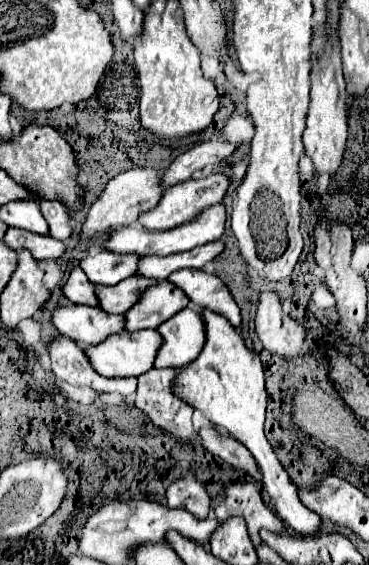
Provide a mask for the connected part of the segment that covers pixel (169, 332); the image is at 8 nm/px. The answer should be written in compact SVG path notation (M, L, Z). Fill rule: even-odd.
M192 307L182 309L158 327L164 343L156 355L154 367L182 367L194 361L206 343L206 329L202 329L202 319Z

